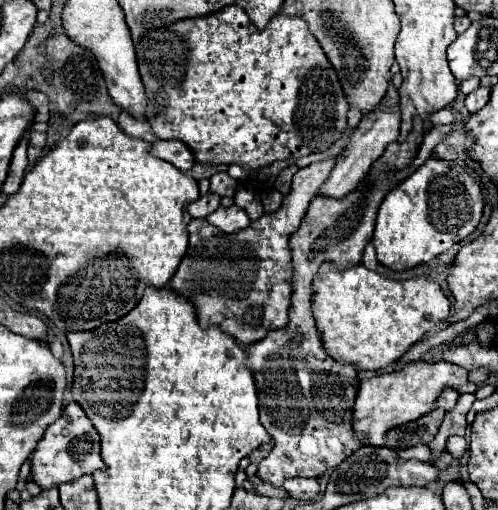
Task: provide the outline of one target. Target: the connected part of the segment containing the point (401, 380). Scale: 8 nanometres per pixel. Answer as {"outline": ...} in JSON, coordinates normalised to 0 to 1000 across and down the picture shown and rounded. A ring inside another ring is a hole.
{"outline":[[[849,706],[821,714],[805,729],[785,729],[769,737],[753,737],[741,745],[729,745],[721,753],[717,784],[709,792],[709,843],[729,855],[733,871],[741,875],[773,875],[773,855],[781,843],[829,827],[845,820],[849,812],[865,808],[873,800],[873,784],[890,769],[890,761],[906,757],[918,769],[958,769],[958,757],[938,749],[938,725],[922,722],[902,710],[878,710],[857,714]]]}

